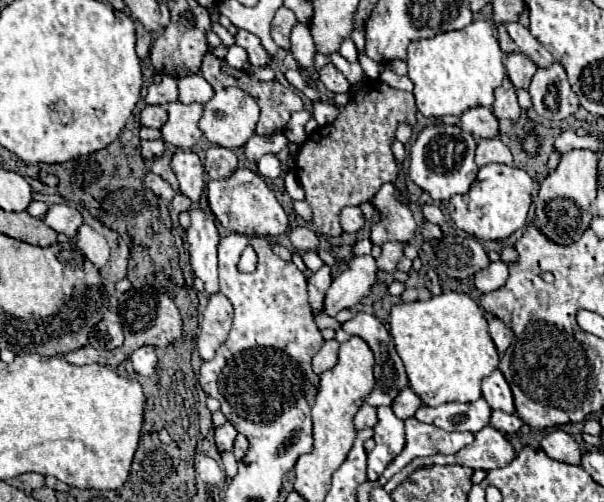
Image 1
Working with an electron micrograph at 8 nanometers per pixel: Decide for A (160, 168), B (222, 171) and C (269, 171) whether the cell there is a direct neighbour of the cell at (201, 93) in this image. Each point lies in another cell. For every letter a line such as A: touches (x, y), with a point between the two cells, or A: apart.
A: apart
B: apart
C: apart

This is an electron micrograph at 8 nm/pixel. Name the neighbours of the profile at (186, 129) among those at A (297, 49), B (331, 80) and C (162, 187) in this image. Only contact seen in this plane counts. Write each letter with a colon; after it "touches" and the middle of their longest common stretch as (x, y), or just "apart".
A: apart
B: apart
C: apart

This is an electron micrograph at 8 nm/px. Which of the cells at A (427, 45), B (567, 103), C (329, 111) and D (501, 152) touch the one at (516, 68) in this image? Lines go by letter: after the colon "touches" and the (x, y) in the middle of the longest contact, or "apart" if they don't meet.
A: touches (505, 65)
B: touches (531, 78)
C: apart
D: apart

